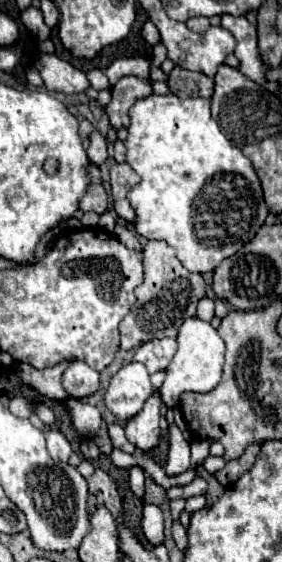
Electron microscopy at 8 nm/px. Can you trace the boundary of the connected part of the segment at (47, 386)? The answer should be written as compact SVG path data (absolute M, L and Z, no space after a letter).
M60 361L56 367L50 367L50 369L34 369L26 363L18 363L20 365L20 377L24 383L32 385L34 389L38 389L42 395L50 397L50 399L60 399L60 401L66 401L70 399L70 395L60 389L60 377L62 377L62 371L68 367L70 361Z

